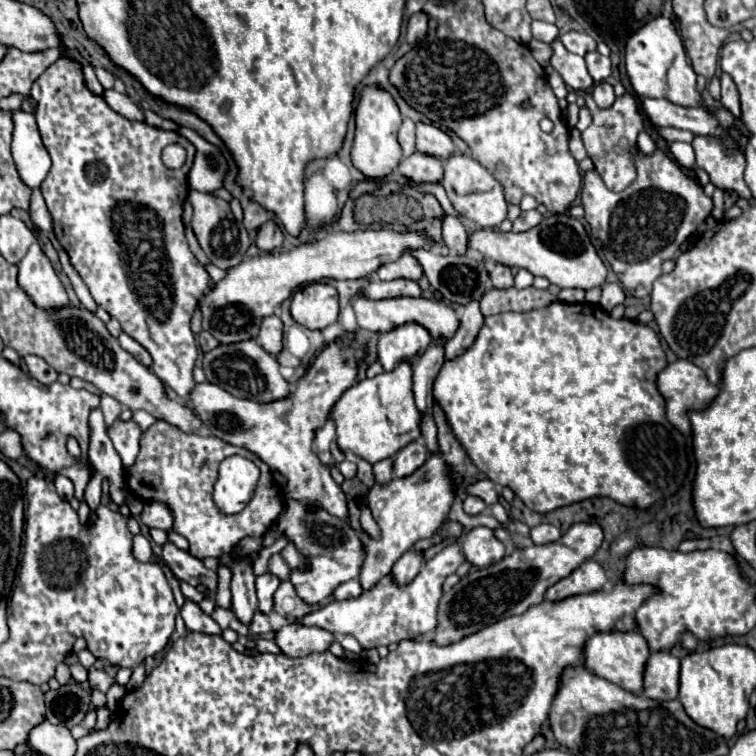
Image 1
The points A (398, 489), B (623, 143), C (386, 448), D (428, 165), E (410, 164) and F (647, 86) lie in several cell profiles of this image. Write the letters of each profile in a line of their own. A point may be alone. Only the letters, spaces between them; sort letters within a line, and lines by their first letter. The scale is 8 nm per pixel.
A
B
C
D E
F

